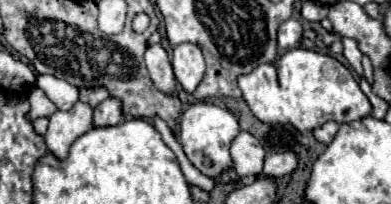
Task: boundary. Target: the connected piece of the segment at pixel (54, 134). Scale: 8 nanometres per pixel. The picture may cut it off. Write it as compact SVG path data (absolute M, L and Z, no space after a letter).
M77 102L69 112L57 110L49 118L49 128L43 136L45 146L55 158L67 158L71 142L79 138L79 134L85 134L91 128L93 122L93 108Z

